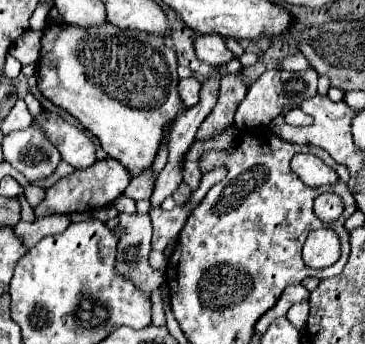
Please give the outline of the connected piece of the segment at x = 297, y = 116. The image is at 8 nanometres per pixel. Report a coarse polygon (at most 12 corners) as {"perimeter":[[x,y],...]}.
{"perimeter":[[301,109],[289,111],[289,125],[311,125],[311,117]]}

